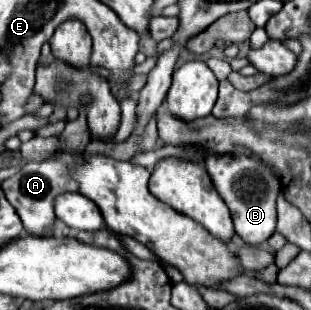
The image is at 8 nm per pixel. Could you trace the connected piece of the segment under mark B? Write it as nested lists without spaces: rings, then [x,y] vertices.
[[[244,153],[230,155],[208,155],[204,161],[208,175],[228,205],[234,221],[236,233],[248,245],[262,245],[276,231],[276,197],[280,193],[280,181],[274,177],[270,167],[256,157],[248,157]]]

